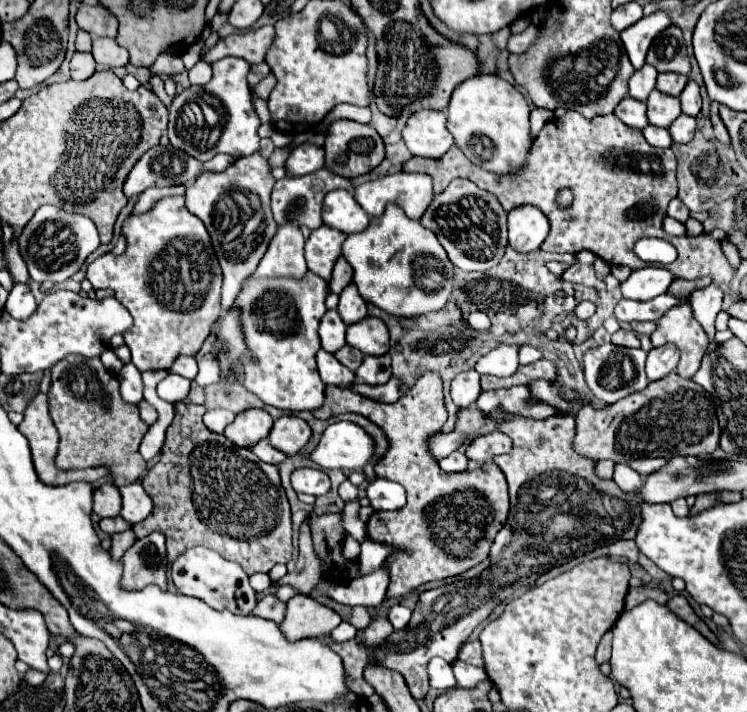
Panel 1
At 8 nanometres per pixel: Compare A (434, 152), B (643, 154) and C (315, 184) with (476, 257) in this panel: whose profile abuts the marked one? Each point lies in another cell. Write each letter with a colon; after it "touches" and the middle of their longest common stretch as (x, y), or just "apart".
A: apart
B: touches (478, 188)
C: apart

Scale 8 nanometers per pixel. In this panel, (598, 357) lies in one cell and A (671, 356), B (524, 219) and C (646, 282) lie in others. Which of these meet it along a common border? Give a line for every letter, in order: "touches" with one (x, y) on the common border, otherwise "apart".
A: touches (644, 368)
B: apart
C: apart

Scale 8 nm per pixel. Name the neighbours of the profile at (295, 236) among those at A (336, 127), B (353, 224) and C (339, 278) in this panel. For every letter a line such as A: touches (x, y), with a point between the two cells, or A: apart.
A: apart
B: apart
C: apart

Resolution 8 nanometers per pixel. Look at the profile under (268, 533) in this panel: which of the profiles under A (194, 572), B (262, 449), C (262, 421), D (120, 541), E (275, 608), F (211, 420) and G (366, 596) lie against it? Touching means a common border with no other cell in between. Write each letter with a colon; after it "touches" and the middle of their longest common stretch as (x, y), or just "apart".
A: touches (216, 552)
B: touches (262, 460)
C: touches (234, 443)
D: touches (134, 533)
E: apart
F: touches (209, 428)
G: apart

